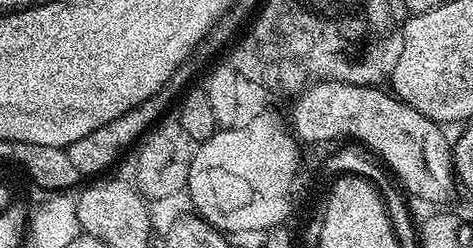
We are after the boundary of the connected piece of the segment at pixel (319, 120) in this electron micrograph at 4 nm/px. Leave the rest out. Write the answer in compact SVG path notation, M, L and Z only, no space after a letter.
M312 84L298 93L299 101L291 108L290 131L294 139L303 144L319 144L322 140L358 142L374 153L390 169L394 179L413 195L435 204L449 199L457 189L457 180L453 144L450 139L447 141L443 133L446 131L383 90L366 84Z

